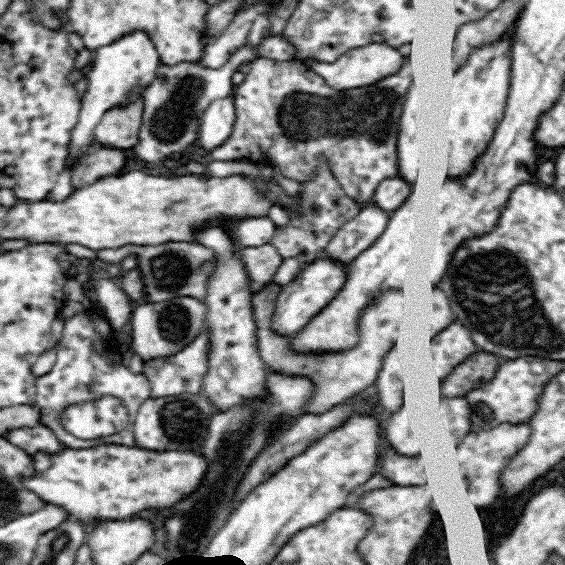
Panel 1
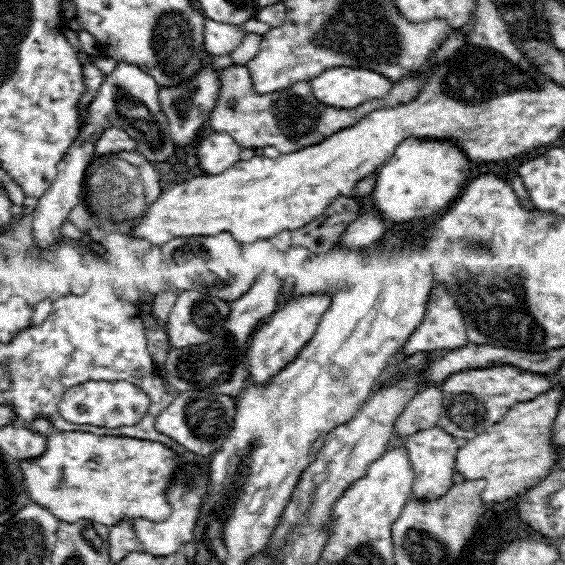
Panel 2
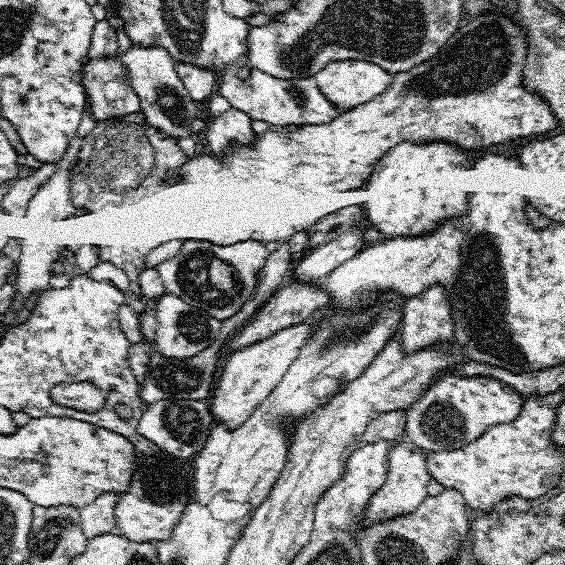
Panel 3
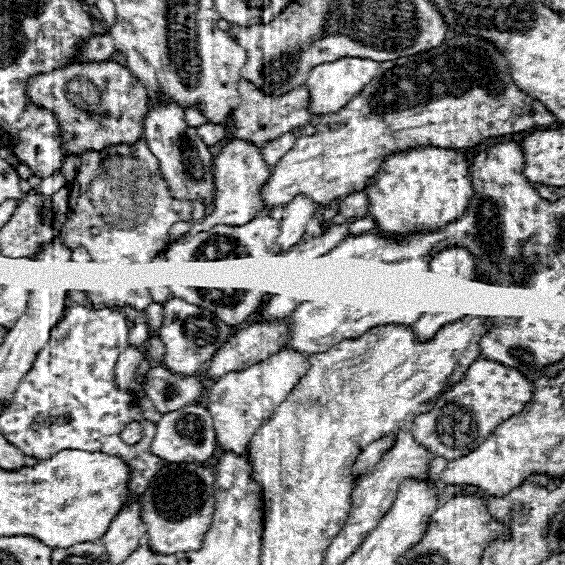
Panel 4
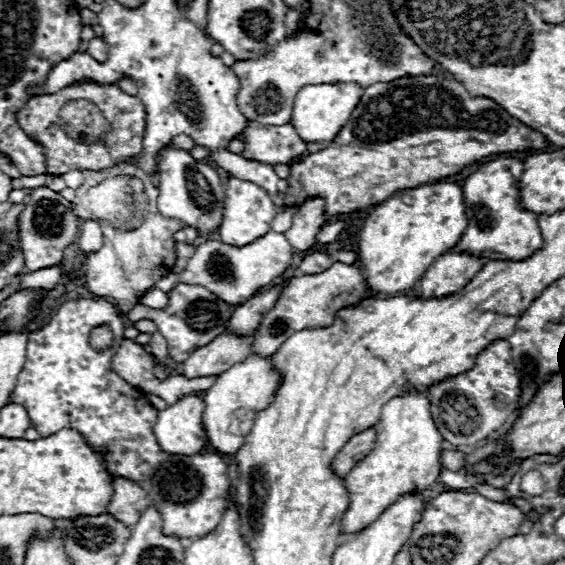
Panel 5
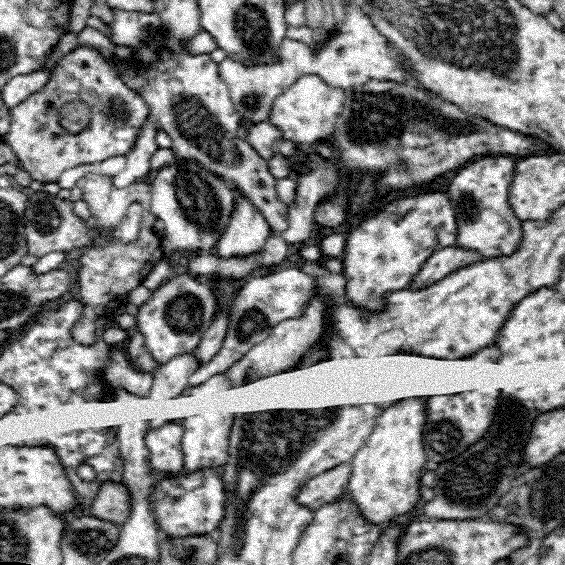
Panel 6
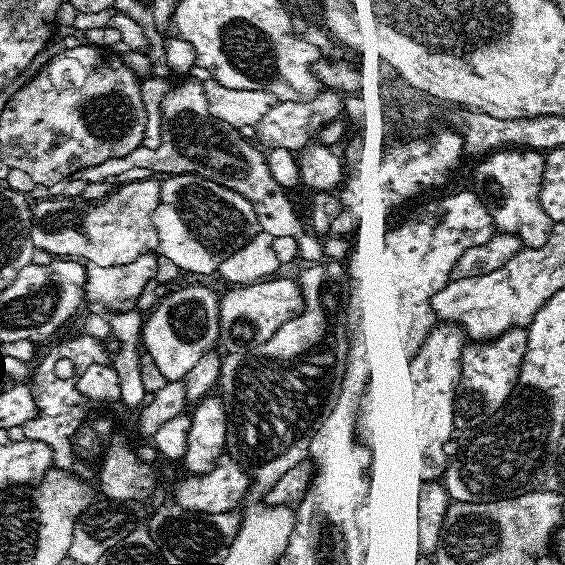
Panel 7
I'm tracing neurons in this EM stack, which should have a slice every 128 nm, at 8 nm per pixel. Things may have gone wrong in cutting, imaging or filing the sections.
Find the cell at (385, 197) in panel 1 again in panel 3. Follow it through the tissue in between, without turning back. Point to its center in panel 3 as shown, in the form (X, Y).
(318, 264)

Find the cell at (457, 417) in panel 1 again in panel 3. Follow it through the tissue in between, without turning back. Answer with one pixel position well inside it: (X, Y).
(406, 484)

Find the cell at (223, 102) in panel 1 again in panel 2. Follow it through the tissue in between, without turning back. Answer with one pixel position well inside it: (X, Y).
(218, 152)

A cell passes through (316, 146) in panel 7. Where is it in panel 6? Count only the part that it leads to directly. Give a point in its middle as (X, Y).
(321, 182)

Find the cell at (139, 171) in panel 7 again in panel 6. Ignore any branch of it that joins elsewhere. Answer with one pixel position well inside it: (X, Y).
(163, 156)

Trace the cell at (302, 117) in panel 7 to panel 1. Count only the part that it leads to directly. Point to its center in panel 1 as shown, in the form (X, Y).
(361, 67)

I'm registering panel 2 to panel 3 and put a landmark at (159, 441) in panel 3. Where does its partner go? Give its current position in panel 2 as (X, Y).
(181, 440)

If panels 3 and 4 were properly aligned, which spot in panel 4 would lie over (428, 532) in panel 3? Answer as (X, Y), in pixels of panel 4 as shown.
(445, 540)

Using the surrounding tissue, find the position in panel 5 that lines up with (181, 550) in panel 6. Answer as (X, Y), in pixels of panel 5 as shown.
(202, 536)

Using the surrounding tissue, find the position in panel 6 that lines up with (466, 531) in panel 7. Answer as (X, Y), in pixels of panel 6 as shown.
(432, 554)

